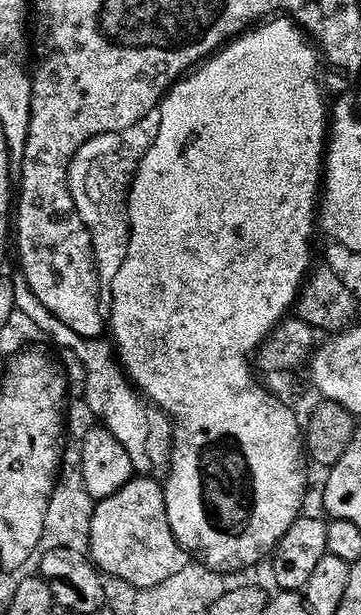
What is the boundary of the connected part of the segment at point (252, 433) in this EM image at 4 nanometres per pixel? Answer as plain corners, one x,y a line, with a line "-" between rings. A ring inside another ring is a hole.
271,17
237,35
221,50
210,55
202,74
194,74
190,82
180,78
182,86
178,86
174,94
169,94
166,106
162,106
162,134
158,134
158,142
154,142
154,150
150,150
150,158
146,158
146,166
142,166
138,182
134,182
134,202
130,206
130,214
134,214
134,242
130,242
130,258
126,258
122,274
118,274
118,282
114,282
112,346
125,377
173,421
174,438
168,465
170,479
165,479
162,492
168,524
183,550
209,570
233,572
263,561
273,551
280,536
284,536
284,532
288,532
291,524
301,515
307,468
304,461
304,430
292,408
271,394
265,385
257,386
246,378
234,378
230,370
223,372
223,382
217,382
210,374
204,375
201,382
194,370
174,370
170,374
170,354
223,354
226,358
234,358
237,354
253,355
293,307
312,266
310,237
314,230
316,234
316,211
320,206
324,155
328,149
328,98
326,102
322,86
318,83
318,62
319,51
302,27
289,17

